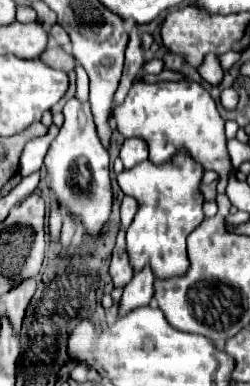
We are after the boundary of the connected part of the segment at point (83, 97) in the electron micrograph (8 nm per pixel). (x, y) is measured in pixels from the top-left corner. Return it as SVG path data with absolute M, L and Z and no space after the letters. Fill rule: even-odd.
M77 63L75 67L75 73L76 73L76 94L75 96L79 99L79 101L82 101L82 103L85 103L88 101L89 97L89 78L84 70L84 68Z

